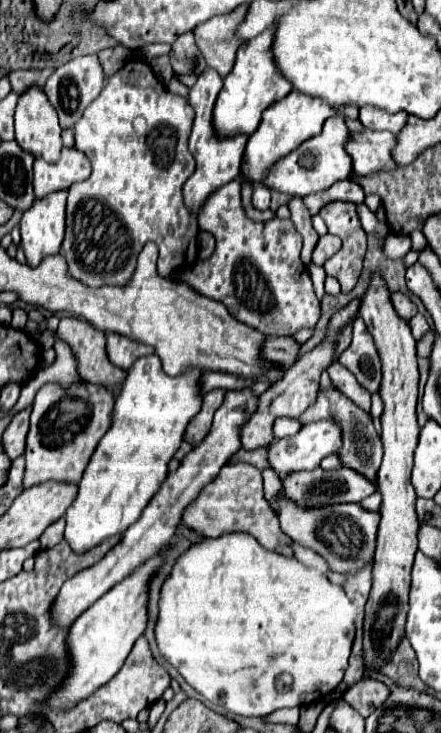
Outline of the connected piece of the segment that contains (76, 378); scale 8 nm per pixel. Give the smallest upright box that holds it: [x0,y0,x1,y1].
[14,334,84,410]

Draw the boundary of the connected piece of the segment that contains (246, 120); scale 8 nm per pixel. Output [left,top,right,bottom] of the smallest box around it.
[214,32,292,138]

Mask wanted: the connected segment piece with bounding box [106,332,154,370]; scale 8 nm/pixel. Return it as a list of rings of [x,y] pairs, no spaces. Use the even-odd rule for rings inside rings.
[[[114,332],[106,334],[106,350],[108,350],[110,362],[124,370],[128,370],[132,366],[132,362],[136,362],[140,356],[148,356],[154,352],[152,346],[140,344],[136,340],[130,340],[130,338],[114,334]]]

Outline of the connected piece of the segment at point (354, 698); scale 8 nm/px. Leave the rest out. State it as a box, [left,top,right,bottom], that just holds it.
[344,680,390,716]

